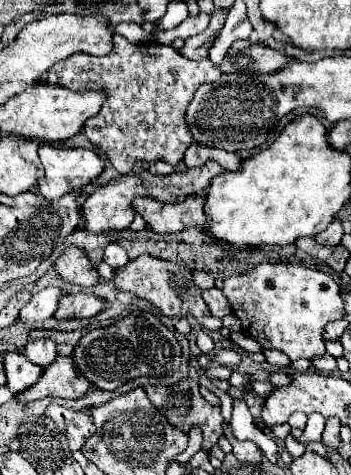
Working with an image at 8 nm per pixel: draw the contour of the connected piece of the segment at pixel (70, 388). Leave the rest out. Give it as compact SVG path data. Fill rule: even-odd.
M57 355L57 359L45 369L43 377L29 387L27 391L19 393L19 401L35 401L43 397L57 397L57 399L81 399L91 383L79 375L75 369L75 361L71 355Z

